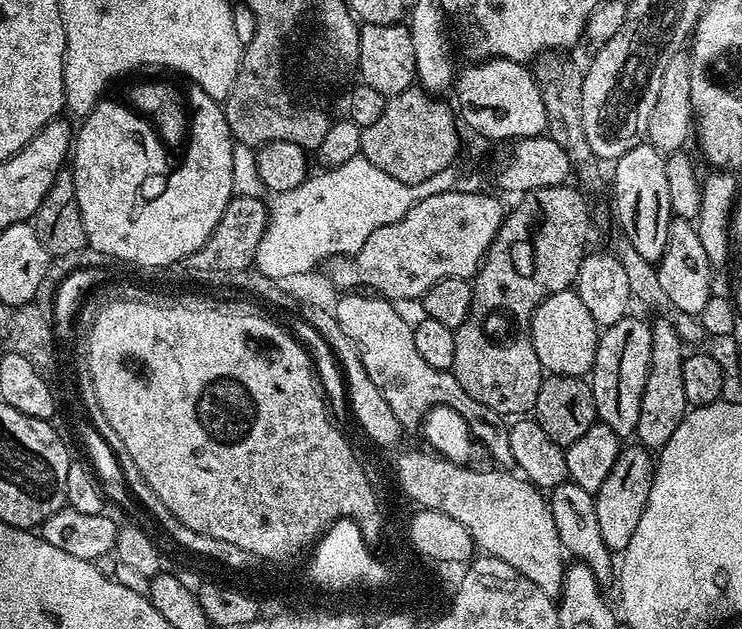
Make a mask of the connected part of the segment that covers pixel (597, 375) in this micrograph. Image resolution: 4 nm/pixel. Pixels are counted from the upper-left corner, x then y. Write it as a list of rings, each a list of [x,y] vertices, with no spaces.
[[[635,314],[624,316],[609,328],[603,329],[600,333],[600,341],[596,343],[596,357],[590,373],[590,383],[594,394],[594,402],[596,403],[596,414],[599,423],[610,426],[610,430],[614,430],[614,434],[618,437],[627,438],[627,436],[631,437],[635,433],[638,414],[642,406],[642,390],[646,386],[651,345],[652,324],[649,321],[639,320]]]

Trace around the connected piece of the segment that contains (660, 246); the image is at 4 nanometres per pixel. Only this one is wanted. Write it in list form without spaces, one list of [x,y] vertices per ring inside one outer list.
[[[642,142],[634,146],[634,150],[626,150],[614,162],[616,168],[610,172],[610,188],[612,184],[612,196],[616,199],[616,216],[620,219],[619,231],[629,240],[640,255],[651,262],[659,262],[666,250],[666,238],[670,230],[670,222],[674,219],[671,210],[669,183],[666,182],[666,170],[664,169],[665,157],[653,144]]]

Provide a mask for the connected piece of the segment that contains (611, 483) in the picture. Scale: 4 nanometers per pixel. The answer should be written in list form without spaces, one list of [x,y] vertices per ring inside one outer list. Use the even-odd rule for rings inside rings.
[[[632,442],[629,448],[628,445],[621,447],[618,458],[614,458],[610,474],[606,474],[606,482],[602,482],[600,489],[594,493],[602,542],[606,542],[606,546],[614,554],[623,553],[624,548],[630,546],[630,538],[634,538],[634,530],[642,518],[642,510],[646,510],[655,473],[653,453],[639,443]]]

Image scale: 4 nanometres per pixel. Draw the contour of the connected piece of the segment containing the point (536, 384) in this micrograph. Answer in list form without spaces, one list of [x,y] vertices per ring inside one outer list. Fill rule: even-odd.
[[[472,318],[454,329],[454,362],[450,371],[458,386],[462,386],[462,390],[466,390],[474,402],[490,406],[490,410],[505,418],[520,418],[535,409],[538,390],[546,375],[527,335],[509,344],[495,344],[484,333],[483,326],[475,324]]]

